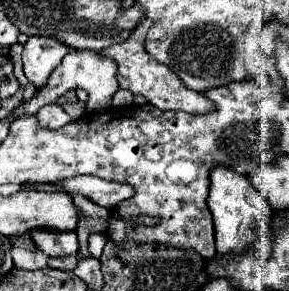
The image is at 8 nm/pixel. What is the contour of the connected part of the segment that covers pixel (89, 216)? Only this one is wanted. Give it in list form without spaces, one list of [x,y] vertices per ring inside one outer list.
[[[71,194],[71,198],[73,198],[75,206],[77,206],[77,208],[81,210],[81,214],[83,214],[83,222],[81,222],[79,232],[77,232],[79,246],[81,246],[81,248],[79,248],[79,256],[91,256],[91,254],[89,254],[89,242],[87,242],[87,238],[89,238],[91,232],[99,232],[99,230],[105,228],[105,224],[107,224],[107,214],[109,214],[109,212],[107,212],[105,208],[97,206],[95,202],[83,198],[81,194]]]

